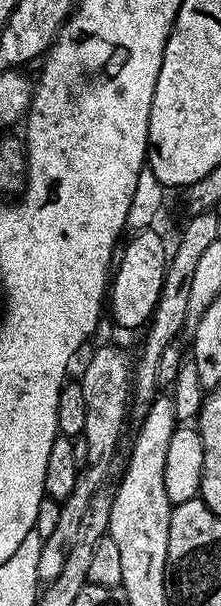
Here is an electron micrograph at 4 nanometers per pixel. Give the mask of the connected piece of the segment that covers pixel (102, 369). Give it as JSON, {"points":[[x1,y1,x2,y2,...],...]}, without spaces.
{"points":[[106,345,98,349,90,357,86,370,80,376,80,384,84,391,84,407,86,418,84,419,84,436,86,438,86,463,81,466,76,487,72,487,72,495,61,502,59,511,60,519,53,528,52,535,42,542,40,551,40,567,38,568,38,580,42,583,55,581,64,571,64,561,68,559,68,551,77,543,76,534,80,528,80,522,84,511,88,511,88,502,92,495,107,480,106,472,114,461,114,452,118,449,118,440,122,437,122,424,128,417,128,406,132,401,132,369,126,365,126,357,118,349]]}

